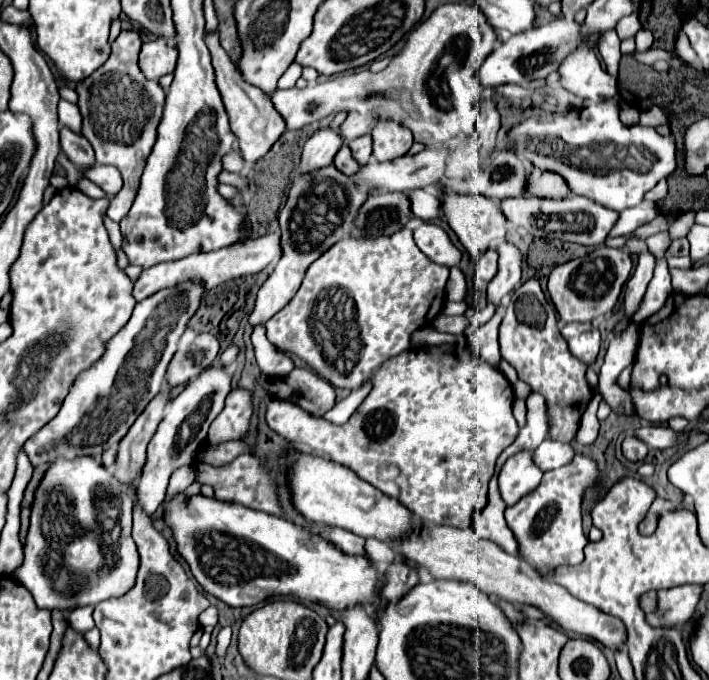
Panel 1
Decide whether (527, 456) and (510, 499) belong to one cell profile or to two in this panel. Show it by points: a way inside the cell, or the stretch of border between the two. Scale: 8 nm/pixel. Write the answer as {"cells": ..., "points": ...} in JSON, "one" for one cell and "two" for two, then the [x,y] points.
{"cells":"one","points":[[520,473],[522,487]]}

